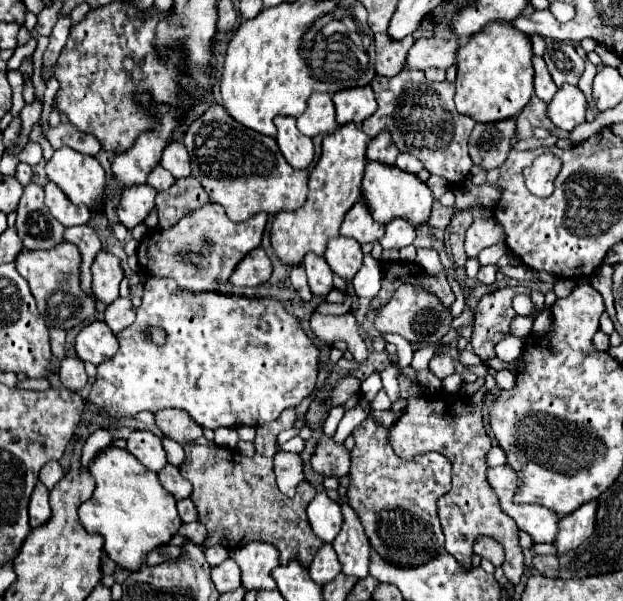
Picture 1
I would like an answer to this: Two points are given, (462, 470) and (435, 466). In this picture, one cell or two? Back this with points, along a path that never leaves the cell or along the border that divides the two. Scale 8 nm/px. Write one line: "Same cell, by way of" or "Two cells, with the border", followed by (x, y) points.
Two cells, with the border (397, 456), (406, 461), (411, 461), (421, 454), (438, 452), (451, 462), (452, 488), (447, 494), (439, 498), (437, 507)

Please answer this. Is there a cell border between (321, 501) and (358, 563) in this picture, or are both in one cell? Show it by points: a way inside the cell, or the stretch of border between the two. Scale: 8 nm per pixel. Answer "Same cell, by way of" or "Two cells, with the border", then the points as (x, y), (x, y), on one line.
Two cells, with the border (331, 543), (337, 537), (337, 534), (339, 534), (339, 532), (341, 531), (343, 525), (343, 517), (339, 503)

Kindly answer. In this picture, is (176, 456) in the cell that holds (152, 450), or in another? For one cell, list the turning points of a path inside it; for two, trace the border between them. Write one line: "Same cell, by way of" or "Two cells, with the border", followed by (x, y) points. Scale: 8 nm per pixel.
Two cells, with the border (161, 439), (161, 444), (165, 449), (168, 463)

